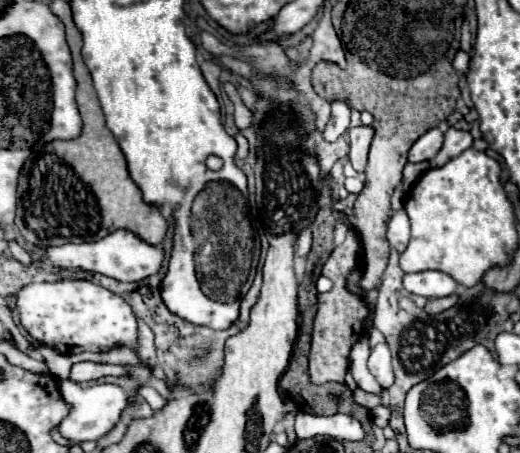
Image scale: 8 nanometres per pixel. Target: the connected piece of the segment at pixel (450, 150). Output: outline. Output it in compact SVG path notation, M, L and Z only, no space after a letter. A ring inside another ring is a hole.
M454 126L448 128L446 136L444 136L444 146L442 150L436 154L434 160L430 160L430 166L442 166L446 160L462 154L466 148L470 148L474 142L472 134L466 132L466 130L458 130Z

